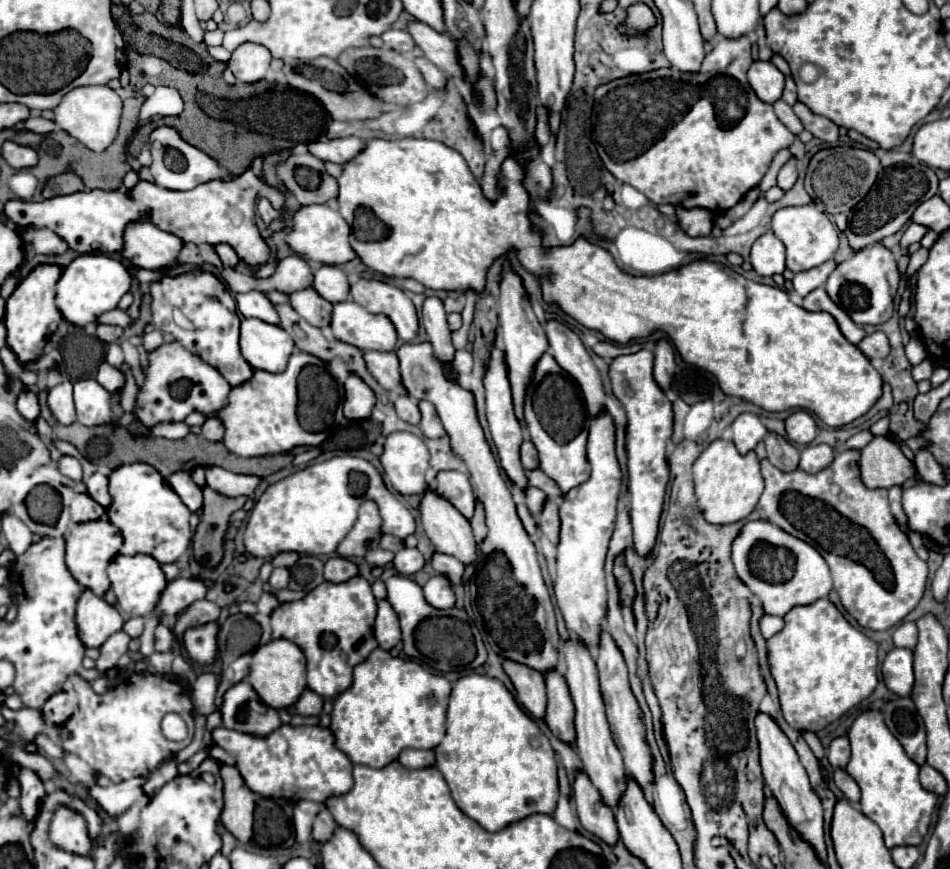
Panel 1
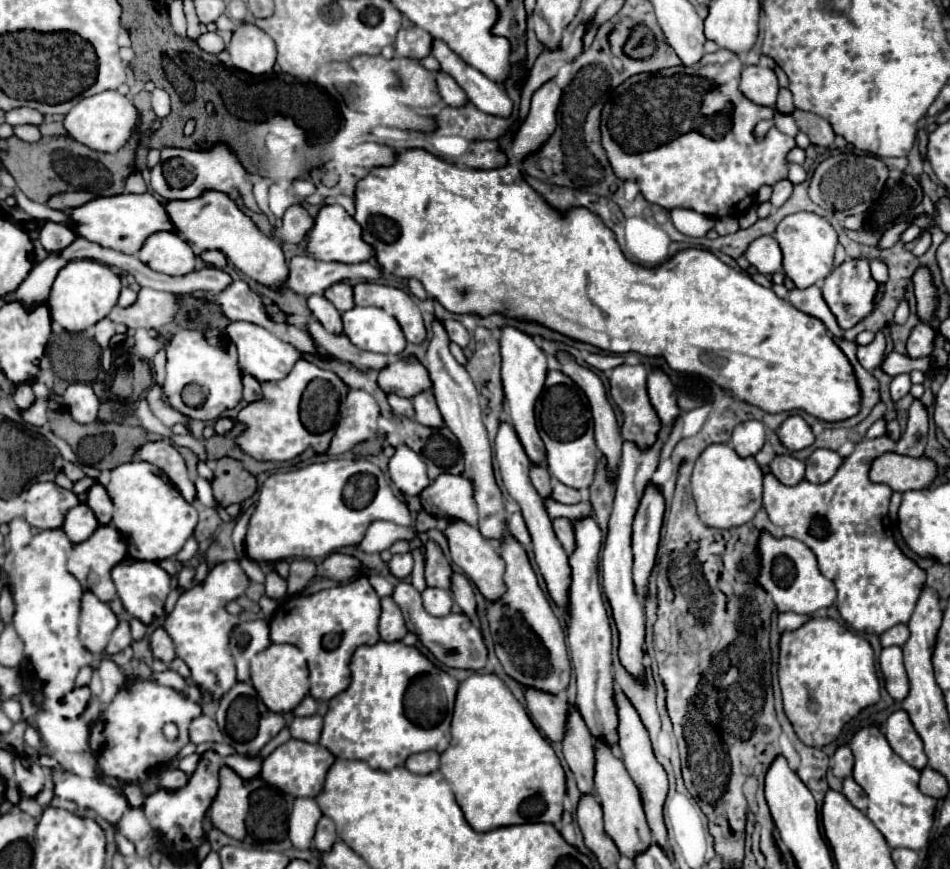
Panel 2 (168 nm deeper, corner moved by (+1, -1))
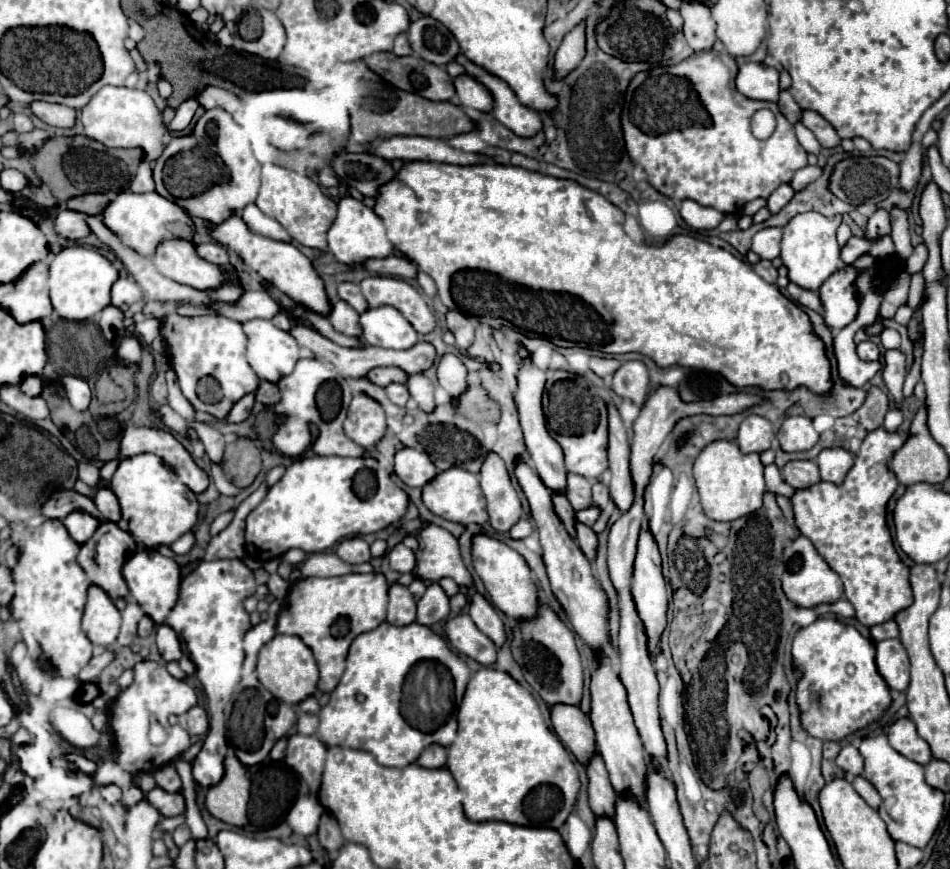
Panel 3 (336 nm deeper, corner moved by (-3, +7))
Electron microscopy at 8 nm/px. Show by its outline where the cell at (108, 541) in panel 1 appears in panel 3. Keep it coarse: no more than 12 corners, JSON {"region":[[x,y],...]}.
{"region":[[113,522],[81,546],[79,564],[111,600],[129,588],[121,574],[137,544]]}

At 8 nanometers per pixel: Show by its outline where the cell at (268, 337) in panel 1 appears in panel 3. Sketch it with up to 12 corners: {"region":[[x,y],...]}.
{"region":[[249,320],[247,360],[261,380],[293,372],[299,346],[271,320]]}

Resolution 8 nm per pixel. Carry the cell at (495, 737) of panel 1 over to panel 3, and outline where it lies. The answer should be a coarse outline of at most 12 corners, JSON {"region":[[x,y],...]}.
{"region":[[473,674],[447,768],[473,822],[559,830],[581,782],[537,700]]}

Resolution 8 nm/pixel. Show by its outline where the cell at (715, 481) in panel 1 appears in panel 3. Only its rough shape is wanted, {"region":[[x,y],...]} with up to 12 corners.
{"region":[[717,440],[695,460],[703,512],[731,522],[761,506],[759,454]]}

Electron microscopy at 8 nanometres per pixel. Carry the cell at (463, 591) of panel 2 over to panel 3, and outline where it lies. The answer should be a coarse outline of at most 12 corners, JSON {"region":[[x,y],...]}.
{"region":[[475,594],[469,616],[497,648],[507,640],[497,610]]}

